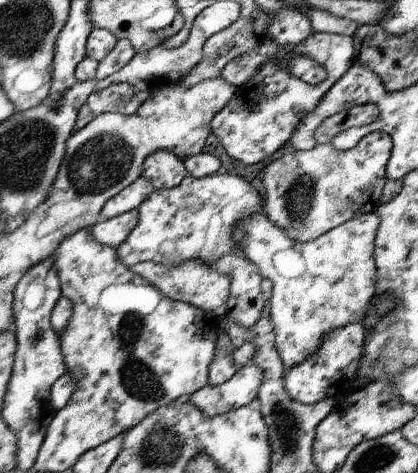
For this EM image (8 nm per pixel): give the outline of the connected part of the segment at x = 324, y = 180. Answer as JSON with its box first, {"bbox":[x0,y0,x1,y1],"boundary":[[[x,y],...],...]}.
{"bbox":[260,131,393,242],"boundary":[[[379,131],[367,134],[349,150],[337,150],[331,143],[315,150],[296,150],[267,164],[260,176],[265,188],[263,213],[278,224],[290,242],[313,242],[330,230],[365,213],[375,213],[382,203],[381,191],[387,181],[386,166],[393,139]]]}

